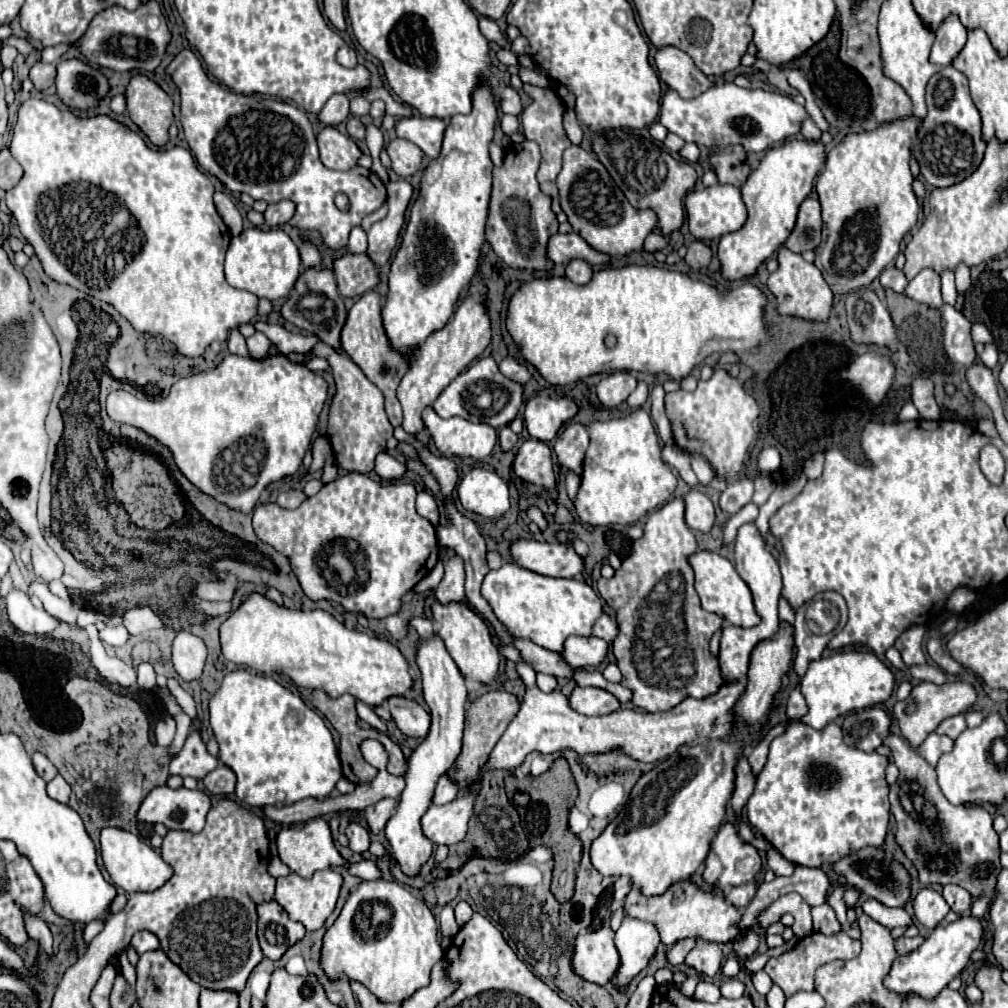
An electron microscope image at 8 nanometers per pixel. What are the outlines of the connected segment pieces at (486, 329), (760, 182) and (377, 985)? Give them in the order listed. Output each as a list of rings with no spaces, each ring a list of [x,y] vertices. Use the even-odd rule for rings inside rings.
[[[474,276],[470,294],[464,298],[458,312],[452,316],[452,320],[442,330],[434,332],[424,342],[424,346],[418,350],[416,362],[406,372],[406,376],[402,378],[396,396],[398,396],[402,410],[404,410],[402,428],[408,434],[418,436],[424,430],[422,410],[426,406],[432,406],[432,402],[440,396],[440,392],[488,346],[488,342],[490,342],[490,320],[484,314],[486,312],[486,308],[482,304],[484,294],[486,294],[486,288],[480,284],[480,278]]]
[[[828,132],[822,134],[820,140],[790,140],[782,146],[770,148],[756,170],[748,176],[742,186],[742,200],[748,210],[746,224],[732,234],[720,238],[718,244],[718,260],[722,278],[728,282],[750,278],[758,272],[758,268],[786,242],[796,224],[796,212],[800,202],[812,192],[812,184],[816,174],[824,168],[826,154],[824,142],[830,142],[832,136]]]
[[[372,880],[372,882],[362,882],[346,900],[340,916],[336,922],[326,930],[324,934],[324,948],[322,948],[322,968],[330,978],[338,978],[340,974],[352,980],[362,982],[378,1000],[382,1002],[402,1002],[410,998],[416,990],[424,988],[430,984],[430,970],[432,966],[444,956],[444,950],[438,940],[438,928],[432,912],[424,904],[424,900],[416,898],[410,894],[404,886],[398,882],[388,882],[388,880]],[[362,906],[376,906],[384,914],[374,918],[356,918],[358,910]]]

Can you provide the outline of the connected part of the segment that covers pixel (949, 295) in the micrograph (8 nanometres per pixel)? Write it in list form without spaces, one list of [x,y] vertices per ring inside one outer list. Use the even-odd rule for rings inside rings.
[[[946,270],[944,272],[944,276],[942,276],[942,296],[944,296],[944,304],[950,304],[950,306],[954,306],[956,302],[956,288],[954,288],[954,272],[950,272],[950,270]]]

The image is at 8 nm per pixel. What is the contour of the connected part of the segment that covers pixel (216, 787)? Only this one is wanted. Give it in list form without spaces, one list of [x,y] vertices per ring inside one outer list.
[[[220,764],[216,770],[212,770],[206,778],[204,778],[204,786],[210,794],[216,794],[216,796],[228,796],[234,792],[234,786],[236,786],[236,774]]]

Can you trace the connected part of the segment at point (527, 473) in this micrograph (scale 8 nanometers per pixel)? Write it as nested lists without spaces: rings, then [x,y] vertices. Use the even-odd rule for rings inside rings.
[[[526,440],[516,454],[514,474],[528,484],[542,486],[546,492],[556,488],[552,450],[540,440]]]

